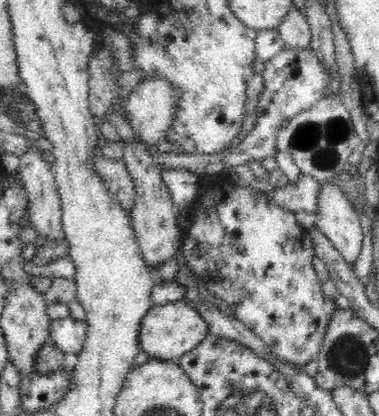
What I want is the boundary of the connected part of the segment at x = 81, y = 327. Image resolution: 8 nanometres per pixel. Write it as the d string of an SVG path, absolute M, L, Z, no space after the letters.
M67 317L51 320L50 338L70 359L78 357L82 352L88 334L86 321Z

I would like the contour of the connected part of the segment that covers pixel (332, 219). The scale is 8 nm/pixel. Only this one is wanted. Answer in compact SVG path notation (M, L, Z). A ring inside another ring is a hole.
M334 179L321 184L315 214L315 227L342 253L346 262L354 266L362 248L362 226L354 206Z

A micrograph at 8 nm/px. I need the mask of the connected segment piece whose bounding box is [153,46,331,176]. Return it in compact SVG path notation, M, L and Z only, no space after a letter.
M288 47L282 50L264 62L266 69L261 73L264 79L264 90L258 98L256 106L256 120L254 128L245 136L243 141L234 148L218 153L153 153L156 167L162 172L164 169L184 169L195 175L218 174L225 168L244 165L248 160L262 161L268 156L275 154L276 136L281 128L283 120L290 120L297 114L308 110L318 100L326 96L326 90L330 86L329 72L324 70L320 59L314 54L312 47L303 49L290 49Z

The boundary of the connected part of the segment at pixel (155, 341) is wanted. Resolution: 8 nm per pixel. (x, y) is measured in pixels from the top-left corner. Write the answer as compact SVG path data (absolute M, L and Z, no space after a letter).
M183 299L164 305L154 305L142 318L140 345L151 359L178 361L186 352L194 350L204 338L209 336L208 323L194 307L188 306Z

